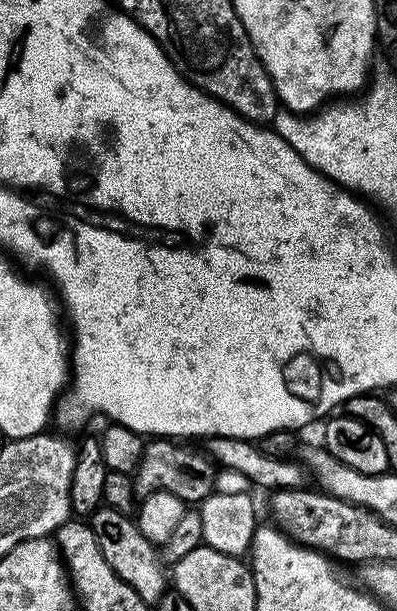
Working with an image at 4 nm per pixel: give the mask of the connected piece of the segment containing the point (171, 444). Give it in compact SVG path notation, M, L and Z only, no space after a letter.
M154 437L143 446L138 467L133 473L135 496L145 497L157 491L167 491L180 497L187 505L198 505L215 494L216 463L210 455L181 447L181 442L166 437Z

